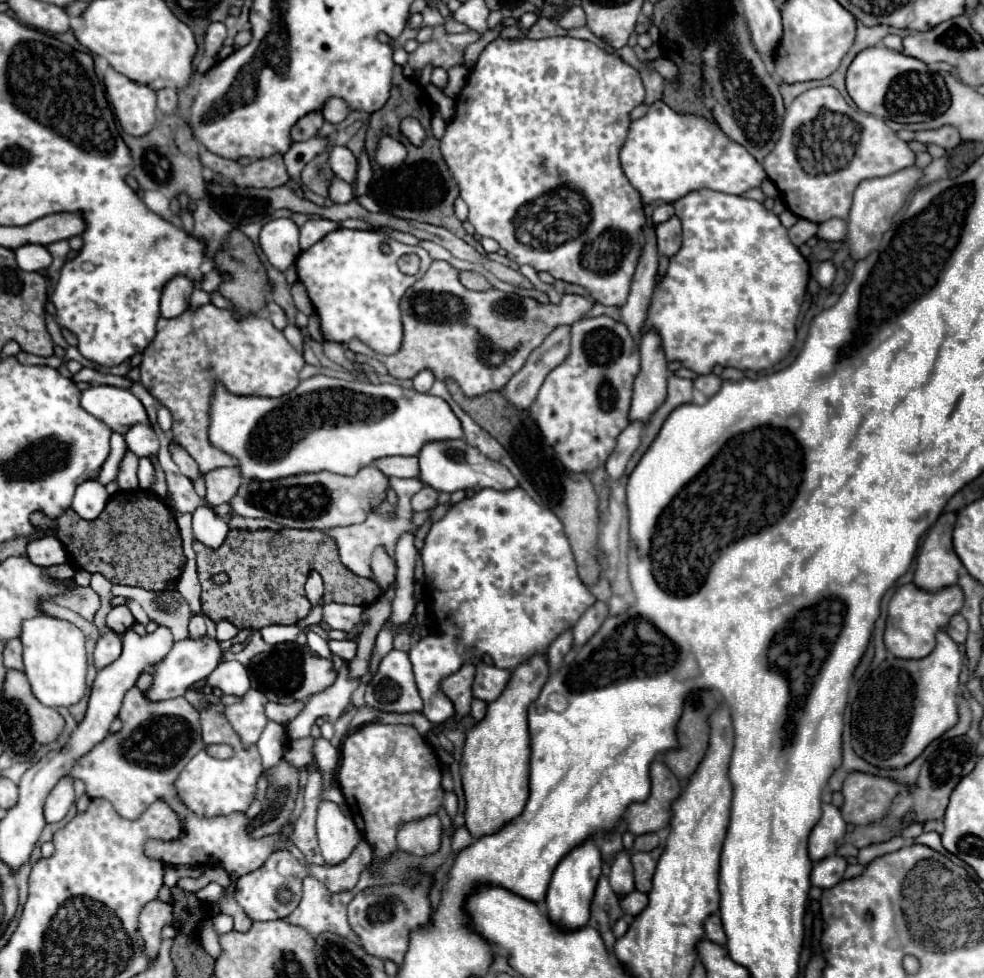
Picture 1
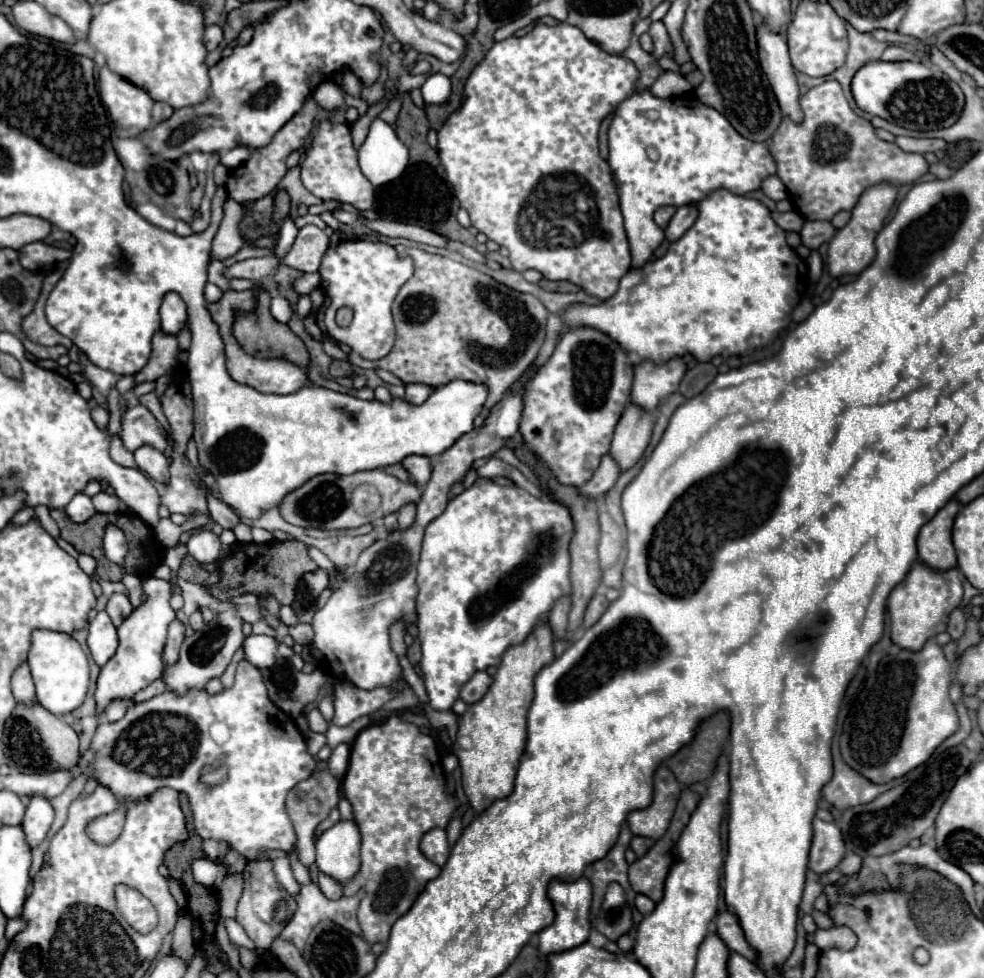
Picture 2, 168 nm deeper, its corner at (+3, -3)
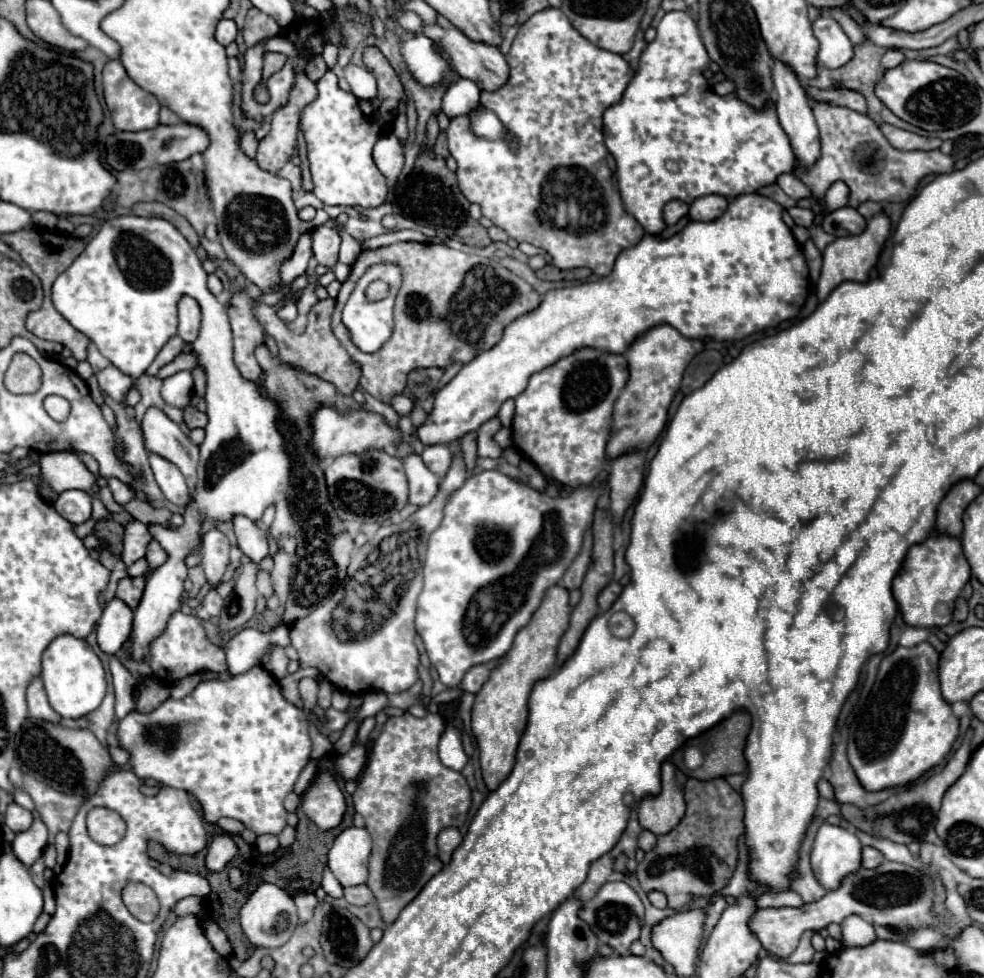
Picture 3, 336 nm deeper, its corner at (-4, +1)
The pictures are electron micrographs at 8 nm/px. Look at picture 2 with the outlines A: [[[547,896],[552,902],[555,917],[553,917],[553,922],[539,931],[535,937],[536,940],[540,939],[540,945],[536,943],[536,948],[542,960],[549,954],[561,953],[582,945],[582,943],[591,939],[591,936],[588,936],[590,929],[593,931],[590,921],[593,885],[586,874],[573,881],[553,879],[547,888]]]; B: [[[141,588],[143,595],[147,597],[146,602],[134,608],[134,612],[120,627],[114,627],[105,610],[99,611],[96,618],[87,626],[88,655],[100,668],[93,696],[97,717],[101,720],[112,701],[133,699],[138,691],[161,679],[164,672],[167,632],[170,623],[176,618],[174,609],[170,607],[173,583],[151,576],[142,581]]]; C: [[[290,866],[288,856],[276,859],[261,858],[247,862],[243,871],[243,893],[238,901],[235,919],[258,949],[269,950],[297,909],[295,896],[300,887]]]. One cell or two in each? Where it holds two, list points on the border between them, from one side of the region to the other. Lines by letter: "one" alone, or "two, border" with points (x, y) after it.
A: one
B: two, border (117, 628), (118, 646), (113, 655), (100, 668)
C: two, border (273, 859), (272, 867), (275, 877), (294, 896)

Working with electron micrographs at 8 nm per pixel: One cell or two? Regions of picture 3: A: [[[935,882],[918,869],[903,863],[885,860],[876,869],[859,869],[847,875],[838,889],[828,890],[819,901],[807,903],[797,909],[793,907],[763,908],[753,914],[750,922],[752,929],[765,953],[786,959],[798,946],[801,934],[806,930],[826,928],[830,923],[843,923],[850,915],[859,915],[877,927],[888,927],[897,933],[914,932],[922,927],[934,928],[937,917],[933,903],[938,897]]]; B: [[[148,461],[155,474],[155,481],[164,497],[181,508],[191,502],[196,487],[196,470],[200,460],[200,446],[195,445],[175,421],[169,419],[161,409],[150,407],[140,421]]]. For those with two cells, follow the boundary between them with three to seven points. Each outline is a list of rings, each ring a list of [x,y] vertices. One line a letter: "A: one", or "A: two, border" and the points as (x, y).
A: one
B: two, border (148, 454), (154, 452), (170, 461), (183, 475), (191, 495)

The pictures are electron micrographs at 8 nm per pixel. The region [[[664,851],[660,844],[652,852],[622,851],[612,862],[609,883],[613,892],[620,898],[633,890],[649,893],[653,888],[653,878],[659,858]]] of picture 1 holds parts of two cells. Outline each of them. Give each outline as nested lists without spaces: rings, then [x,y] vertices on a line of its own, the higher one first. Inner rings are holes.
[[[660,844],[652,852],[630,853],[631,865],[634,868],[634,886],[639,892],[651,892],[657,863],[663,851],[664,845]]]
[[[622,851],[612,862],[609,883],[613,892],[620,898],[636,890],[634,886],[634,868],[631,865],[630,853]]]

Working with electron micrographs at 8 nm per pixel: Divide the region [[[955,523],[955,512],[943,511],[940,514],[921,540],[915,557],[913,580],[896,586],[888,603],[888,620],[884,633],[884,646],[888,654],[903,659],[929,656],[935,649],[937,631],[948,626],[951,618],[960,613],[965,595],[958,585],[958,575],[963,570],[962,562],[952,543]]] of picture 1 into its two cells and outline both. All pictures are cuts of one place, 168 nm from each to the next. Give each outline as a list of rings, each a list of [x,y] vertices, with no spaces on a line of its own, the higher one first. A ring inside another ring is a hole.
[[[944,512],[940,514],[928,533],[925,534],[921,544],[919,545],[918,553],[915,557],[914,564],[914,578],[913,584],[917,587],[927,590],[928,592],[935,592],[947,586],[953,586],[958,583],[958,575],[963,570],[961,559],[955,553],[952,543],[952,535],[956,523],[955,512]]]
[[[913,581],[896,586],[893,597],[888,603],[888,620],[884,633],[884,646],[888,654],[903,659],[929,656],[935,649],[937,631],[949,625],[951,618],[960,613],[963,603],[965,595],[958,583],[935,592],[919,588]]]

